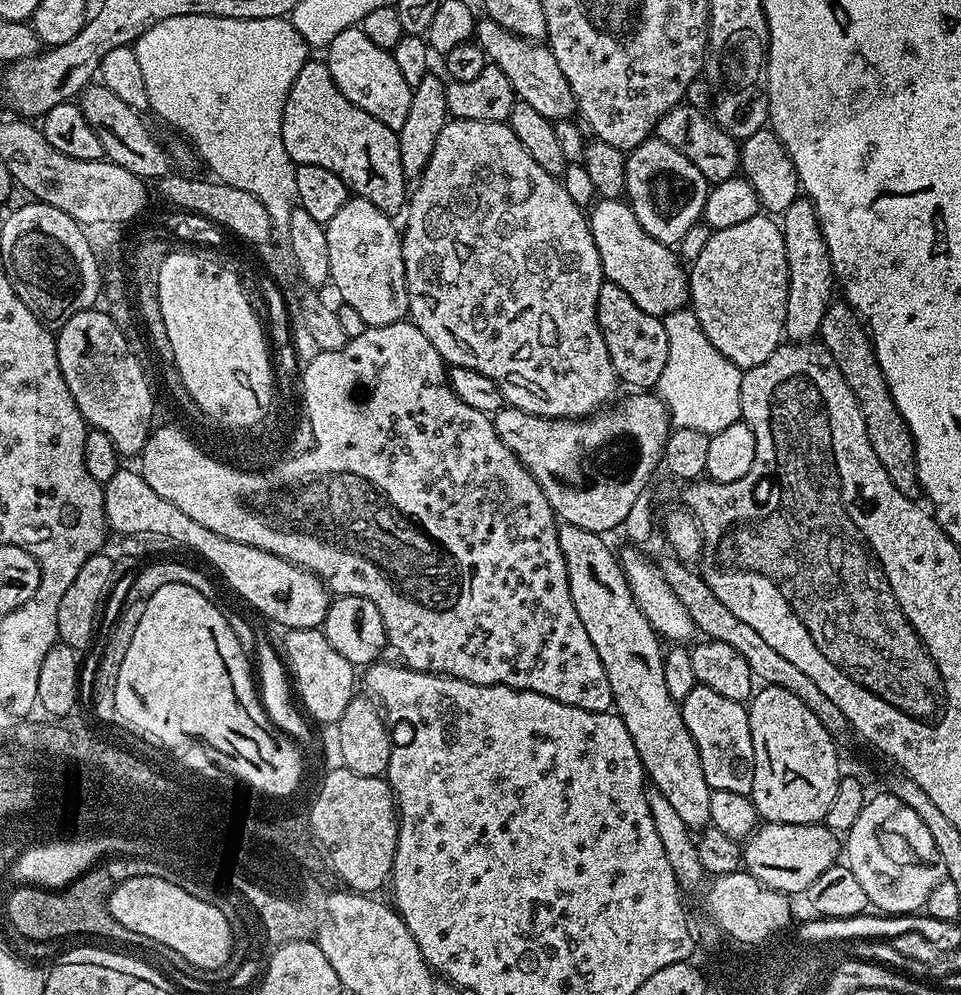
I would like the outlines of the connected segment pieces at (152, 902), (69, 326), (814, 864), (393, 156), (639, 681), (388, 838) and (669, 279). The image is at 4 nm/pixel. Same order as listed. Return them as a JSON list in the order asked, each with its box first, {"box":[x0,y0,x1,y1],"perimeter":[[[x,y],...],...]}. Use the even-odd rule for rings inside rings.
[{"box":[108,874,232,973],"perimeter":[[[145,874],[123,880],[108,896],[108,913],[122,925],[125,933],[182,954],[201,973],[224,966],[230,958],[232,934],[222,911],[164,878]]]},{"box":[56,310,154,457],"perimeter":[[[89,310],[79,312],[70,317],[66,323],[59,325],[56,337],[56,353],[58,366],[62,370],[62,378],[66,378],[66,386],[70,386],[70,394],[82,414],[85,424],[95,431],[106,434],[114,442],[116,451],[121,457],[139,457],[148,433],[154,427],[152,421],[152,388],[144,377],[145,365],[140,364],[134,354],[127,352],[126,338],[118,326],[112,321],[107,311]]]},{"box":[742,823,842,893],"perimeter":[[[761,823],[756,831],[743,841],[742,864],[754,878],[775,892],[807,893],[809,886],[830,866],[837,863],[842,844],[837,833],[827,824],[769,824]]]},{"box":[282,58,406,214],"perimeter":[[[309,58],[302,66],[298,78],[288,91],[286,106],[282,114],[282,142],[286,142],[286,154],[290,154],[292,163],[309,164],[310,166],[326,166],[342,178],[349,193],[366,198],[366,202],[374,202],[378,210],[389,214],[403,209],[406,204],[406,177],[402,162],[399,161],[399,138],[390,126],[382,126],[378,118],[366,114],[366,110],[358,110],[342,90],[330,78],[330,70],[323,59]]]},{"box":[558,523,712,830],"perimeter":[[[561,523],[558,527],[558,546],[562,546],[562,554],[566,558],[566,574],[570,582],[570,598],[574,598],[574,610],[578,610],[578,618],[582,618],[586,634],[590,634],[590,642],[594,650],[598,650],[598,658],[602,658],[602,666],[610,682],[614,711],[622,718],[626,730],[630,730],[630,738],[634,738],[634,750],[638,750],[638,758],[651,787],[657,788],[669,800],[678,818],[682,818],[688,828],[703,830],[712,823],[712,788],[706,782],[706,774],[702,774],[702,758],[698,758],[698,746],[690,730],[686,730],[679,703],[670,698],[670,690],[666,690],[665,649],[660,648],[661,637],[650,626],[646,614],[642,614],[628,579],[624,577],[624,567],[620,565],[617,553],[611,552],[604,540],[607,539],[601,533],[582,530],[582,526]]]},{"box":[306,766,400,894],"perimeter":[[[343,766],[333,767],[333,772],[325,778],[320,784],[320,793],[316,796],[316,801],[312,804],[312,809],[306,812],[306,819],[308,824],[311,825],[312,833],[316,837],[316,842],[321,849],[326,853],[327,863],[332,864],[332,868],[336,871],[336,876],[341,880],[345,889],[361,894],[376,894],[380,887],[389,883],[392,875],[392,863],[394,862],[394,850],[398,842],[398,830],[400,829],[398,817],[396,814],[396,799],[392,797],[392,788],[388,785],[387,779],[384,776],[359,776],[350,771],[349,768]]]},{"box":[587,199,689,318],"perimeter":[[[597,199],[587,217],[607,283],[622,286],[622,290],[626,290],[626,294],[646,310],[646,314],[661,318],[689,303],[688,272],[679,255],[669,245],[650,238],[650,234],[642,230],[627,202],[623,199]]]}]

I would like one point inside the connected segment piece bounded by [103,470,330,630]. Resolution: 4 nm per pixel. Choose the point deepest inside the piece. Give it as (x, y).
(283, 593)

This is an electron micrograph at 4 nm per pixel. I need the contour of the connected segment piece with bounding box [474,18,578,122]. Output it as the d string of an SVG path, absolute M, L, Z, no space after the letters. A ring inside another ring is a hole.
M487 18L477 19L474 33L475 43L479 44L491 63L498 66L498 70L506 73L506 78L510 78L510 86L514 86L516 99L526 102L526 106L534 106L538 114L545 116L547 120L567 120L577 115L576 99L574 90L570 90L570 82L566 82L566 74L558 67L558 58L543 43L535 40L523 40L520 36L515 36L513 32L508 32L506 26L498 26L498 22Z

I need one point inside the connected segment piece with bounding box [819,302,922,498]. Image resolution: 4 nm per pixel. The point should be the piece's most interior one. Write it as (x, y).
(843, 332)

